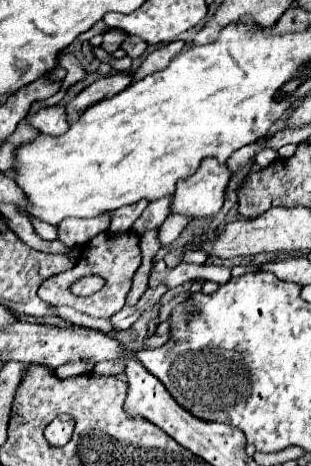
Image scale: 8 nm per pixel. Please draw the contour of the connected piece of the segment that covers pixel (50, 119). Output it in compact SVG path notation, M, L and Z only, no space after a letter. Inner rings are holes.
M55 105L55 107L47 107L37 111L29 123L39 129L45 135L63 135L69 129L69 121L67 121L67 111L65 105Z

